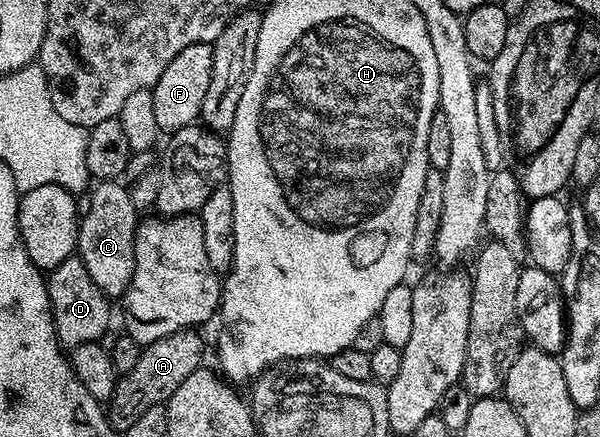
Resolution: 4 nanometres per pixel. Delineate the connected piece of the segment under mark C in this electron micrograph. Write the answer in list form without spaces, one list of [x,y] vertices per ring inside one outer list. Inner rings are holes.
[[[95,181],[89,187],[89,194],[90,199],[87,200],[86,206],[84,202],[84,209],[80,214],[76,257],[82,261],[84,268],[88,270],[88,276],[92,276],[92,284],[96,284],[96,288],[100,288],[100,292],[106,294],[107,298],[118,300],[126,291],[134,271],[134,233],[138,230],[140,214],[132,204],[129,189],[121,181]]]

